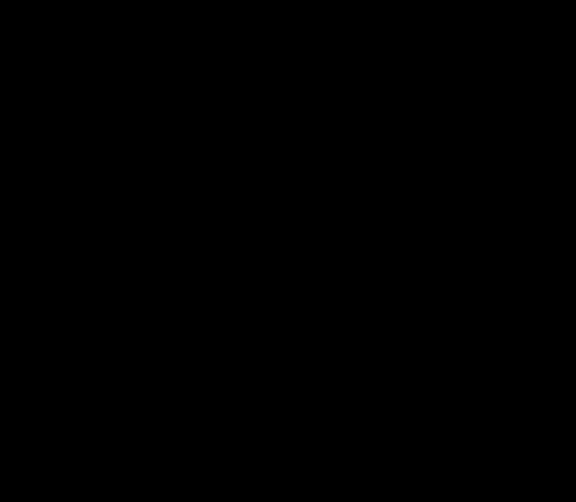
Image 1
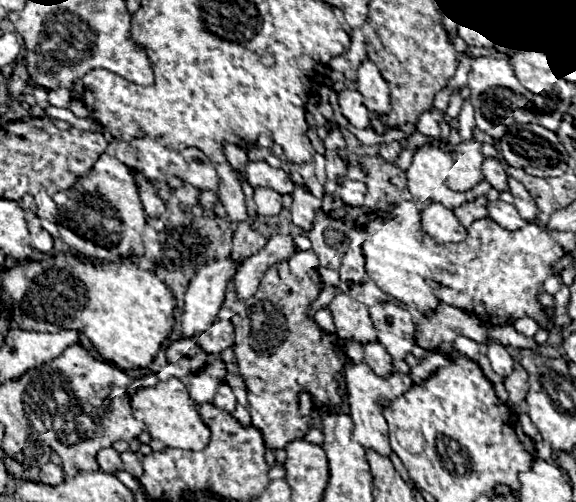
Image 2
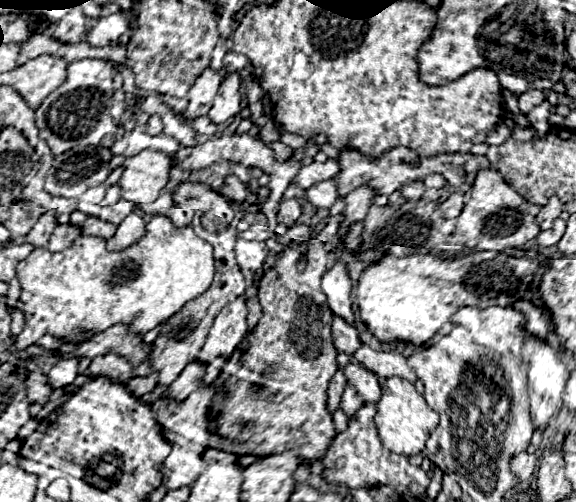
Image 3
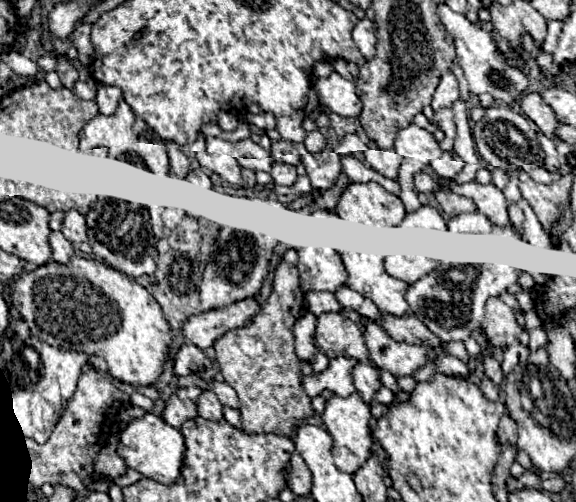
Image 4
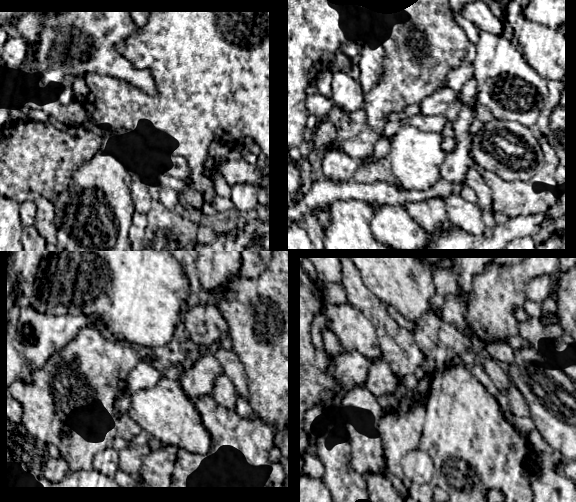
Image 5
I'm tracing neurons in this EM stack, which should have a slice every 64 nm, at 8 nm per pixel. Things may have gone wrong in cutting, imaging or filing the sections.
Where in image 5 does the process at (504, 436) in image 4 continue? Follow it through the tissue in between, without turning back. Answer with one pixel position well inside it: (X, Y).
(520, 408)

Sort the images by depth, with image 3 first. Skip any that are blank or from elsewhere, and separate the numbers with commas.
3, 2, 5, 4

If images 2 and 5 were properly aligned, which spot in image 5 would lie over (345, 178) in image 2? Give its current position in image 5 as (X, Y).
(328, 155)

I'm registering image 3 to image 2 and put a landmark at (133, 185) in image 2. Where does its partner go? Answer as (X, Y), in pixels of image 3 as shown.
(468, 189)

